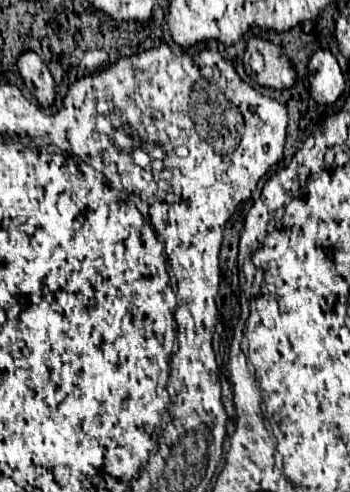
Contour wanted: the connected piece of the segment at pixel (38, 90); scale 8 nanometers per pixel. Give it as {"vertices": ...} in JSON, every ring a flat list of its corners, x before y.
{"vertices":[[26,50,20,54,16,66,18,66,18,72,24,80,24,86,30,90,30,94,42,106,52,106,54,96,56,96,54,78,52,78,50,70,46,68,46,64,40,60,40,56,36,52]]}

